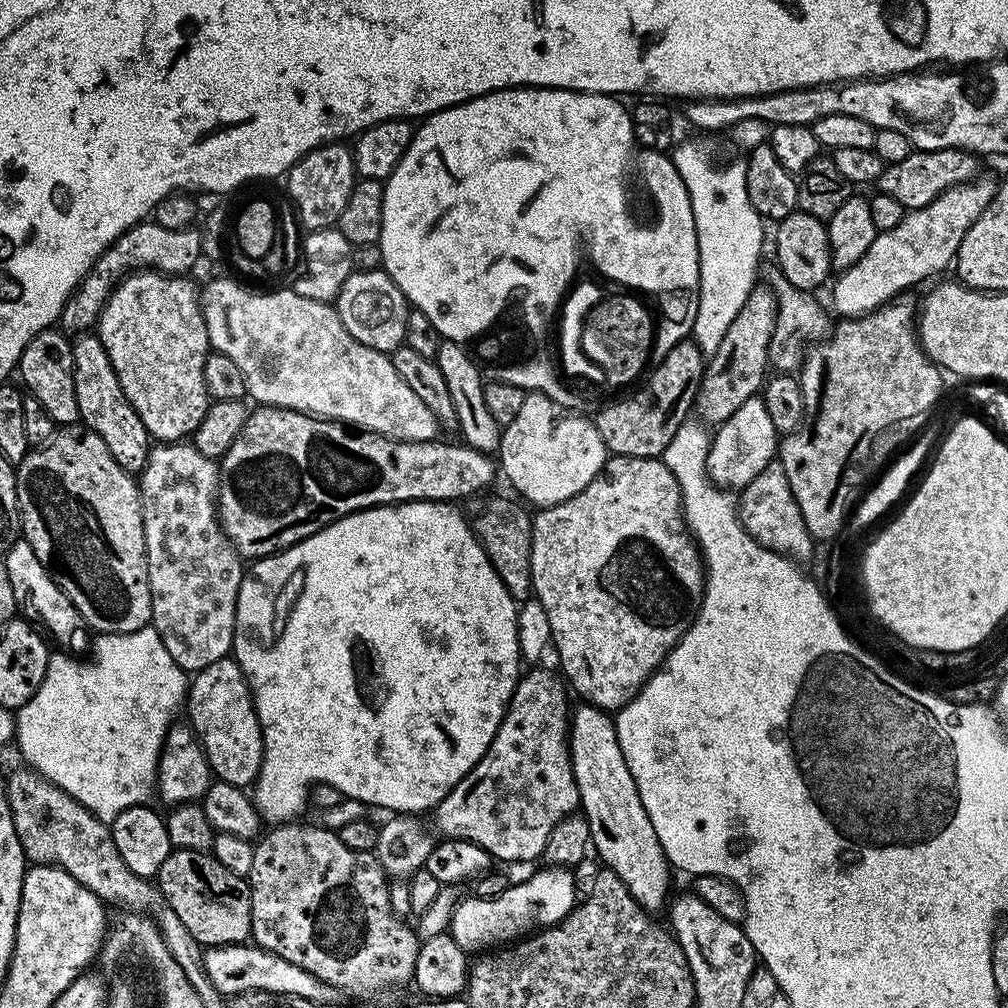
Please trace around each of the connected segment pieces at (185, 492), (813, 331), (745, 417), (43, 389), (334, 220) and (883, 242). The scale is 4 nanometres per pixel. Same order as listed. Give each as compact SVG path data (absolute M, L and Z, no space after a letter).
M156 442L149 447L146 466L138 474L138 483L140 486L142 518L144 519L144 537L146 538L148 585L152 595L152 619L150 624L162 638L162 646L166 646L166 650L170 650L170 658L174 658L174 662L178 662L178 666L185 672L195 674L231 653L234 630L236 629L236 607L238 606L240 583L246 574L245 565L240 565L242 557L237 552L236 547L228 540L228 535L224 533L224 527L220 525L220 518L216 510L216 492L220 489L220 470L217 461L205 454L200 454L192 442Z
M775 266L769 268L766 283L776 296L776 325L768 347L768 363L777 373L796 374L804 366L804 354L809 345L829 335L829 313L826 308L824 313L823 306L815 300L812 292L798 290L798 286L790 286L790 282L786 282L779 268Z
M757 394L746 398L746 402L742 402L742 406L738 406L738 410L734 410L734 414L730 414L730 418L726 418L726 422L715 429L708 446L708 477L717 488L742 490L754 482L754 478L758 478L758 474L762 474L762 470L766 470L766 466L773 463L777 456L778 433L766 410L763 395Z
M55 327L39 332L22 350L18 376L24 379L23 387L37 400L39 411L45 411L56 426L79 421L78 394L74 394L74 370L72 369L72 345L69 337Z
M344 142L323 144L321 148L310 150L293 168L288 169L288 196L308 232L339 225L342 209L346 202L350 202L357 179L352 149Z
M977 175L964 184L944 191L924 207L905 211L902 222L894 230L877 232L874 242L854 262L835 277L832 288L832 308L837 317L864 316L874 309L907 293L916 283L951 267L960 249L965 232L977 221L982 211L993 200L997 179Z

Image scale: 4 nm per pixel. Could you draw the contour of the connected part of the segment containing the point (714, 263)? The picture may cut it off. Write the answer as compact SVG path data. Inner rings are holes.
M680 144L676 149L670 152L674 166L678 170L678 174L682 178L682 182L686 186L686 190L690 194L690 206L694 210L694 226L696 227L696 237L698 238L698 258L700 259L700 301L698 302L698 314L694 318L694 326L690 333L691 339L696 341L700 347L701 353L711 354L718 350L718 346L722 343L722 338L726 335L726 330L730 330L730 322L734 322L734 317L738 315L738 310L742 310L742 306L746 302L746 298L750 294L750 290L756 287L758 277L756 271L760 268L760 251L764 248L764 227L766 221L764 217L758 214L758 210L754 210L754 206L750 206L750 194L746 194L746 163L743 159L732 160L729 164L715 164L712 156L708 153L708 148L704 144Z

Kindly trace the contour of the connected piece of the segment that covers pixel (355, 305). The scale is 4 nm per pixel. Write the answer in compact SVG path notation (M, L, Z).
M353 270L346 282L342 282L342 290L338 290L334 307L342 326L350 330L350 338L362 342L362 346L370 346L370 350L391 354L399 344L404 343L410 305L387 272Z

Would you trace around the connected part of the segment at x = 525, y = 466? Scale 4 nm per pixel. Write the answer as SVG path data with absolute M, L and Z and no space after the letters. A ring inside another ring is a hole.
M529 392L521 412L501 431L496 451L501 473L536 508L557 505L580 493L601 472L610 455L593 421L560 416L560 412L561 407L548 396Z

